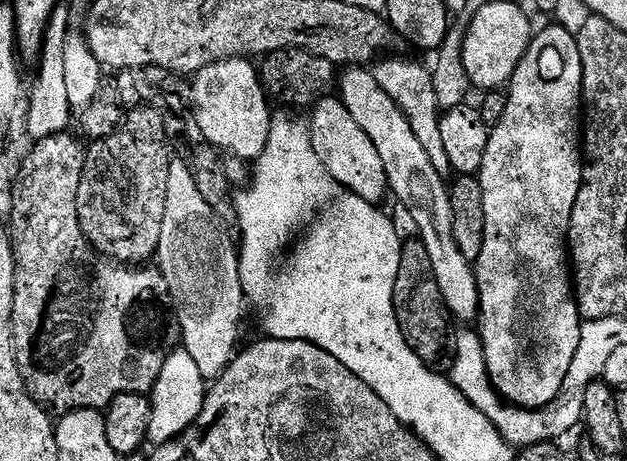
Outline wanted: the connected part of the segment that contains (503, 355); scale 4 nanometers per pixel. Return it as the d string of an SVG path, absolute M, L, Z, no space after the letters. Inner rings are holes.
M550 23L545 30L538 32L533 42L527 47L515 75L507 86L506 111L497 126L491 129L487 143L487 155L483 155L483 167L479 180L483 187L483 215L485 216L485 234L483 235L483 251L479 251L479 259L475 263L477 286L479 287L479 332L483 351L487 359L489 378L497 391L500 400L517 406L519 409L542 409L559 395L563 387L563 379L567 379L567 371L571 367L571 359L575 359L575 351L579 351L581 326L583 318L577 309L575 286L571 276L571 258L569 256L569 224L575 211L575 199L579 199L581 186L581 170L583 168L583 102L581 100L581 80L583 79L583 63L579 59L579 47L574 33L567 31L562 25Z

